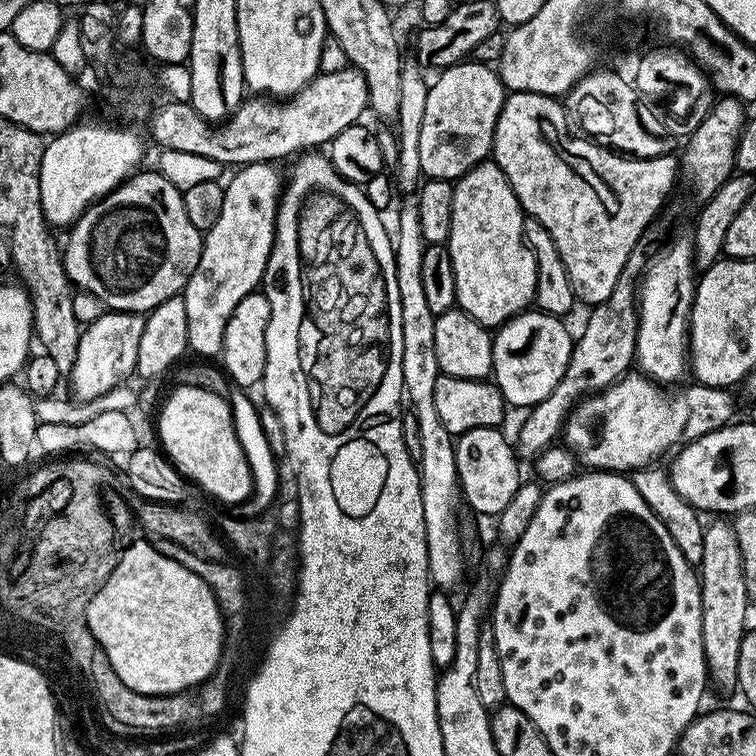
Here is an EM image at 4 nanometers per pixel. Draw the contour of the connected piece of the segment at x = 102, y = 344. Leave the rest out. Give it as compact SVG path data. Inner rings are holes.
M104 310L96 321L89 323L80 333L78 358L72 367L70 383L77 401L98 399L102 394L121 387L129 375L135 373L138 362L138 342L142 342L144 316L139 312L113 312Z

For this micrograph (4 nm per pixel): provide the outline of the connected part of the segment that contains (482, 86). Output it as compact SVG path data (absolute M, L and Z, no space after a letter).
M461 62L443 69L429 87L424 129L421 132L423 175L433 180L457 181L475 164L489 159L498 114L506 89L495 67L479 62Z

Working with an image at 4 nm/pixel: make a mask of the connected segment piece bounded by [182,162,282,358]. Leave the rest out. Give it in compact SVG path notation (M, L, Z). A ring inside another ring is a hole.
M269 162L267 164L246 164L243 165L239 170L233 171L236 172L232 176L232 181L227 181L227 183L224 184L224 197L222 198L222 214L218 218L218 222L214 222L214 226L212 229L210 229L208 232L203 233L202 236L202 243L200 245L200 257L198 258L198 266L194 270L194 274L190 274L190 278L186 282L186 286L184 287L184 291L182 293L184 297L184 301L186 302L186 330L188 331L188 347L191 349L191 351L194 353L197 352L197 357L200 358L216 358L220 356L220 351L222 350L222 340L226 338L226 322L230 322L230 314L234 314L234 306L238 306L238 302L242 302L242 298L246 298L246 294L250 294L251 292L257 291L261 287L263 278L264 278L264 271L266 270L266 266L268 265L268 259L270 258L270 250L274 246L274 238L276 237L276 206L280 202L280 194L282 191L282 176L280 180L280 172L275 163Z

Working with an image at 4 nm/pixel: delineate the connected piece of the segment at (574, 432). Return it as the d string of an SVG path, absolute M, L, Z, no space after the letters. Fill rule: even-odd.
M625 374L603 392L585 396L568 413L562 429L562 444L585 469L628 474L659 461L656 459L667 448L675 449L685 437L705 436L733 423L736 404L727 388L708 388L692 382L689 388L681 387L676 390L681 392L671 396L668 393L671 391L647 376L632 375Z

